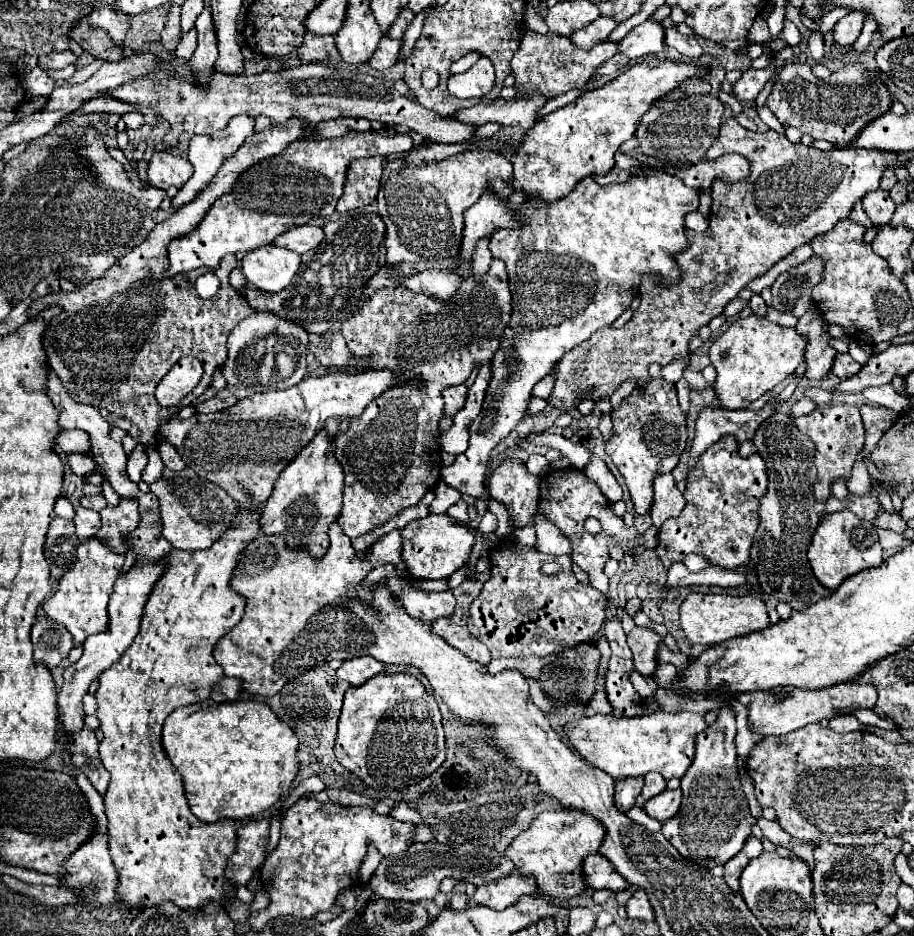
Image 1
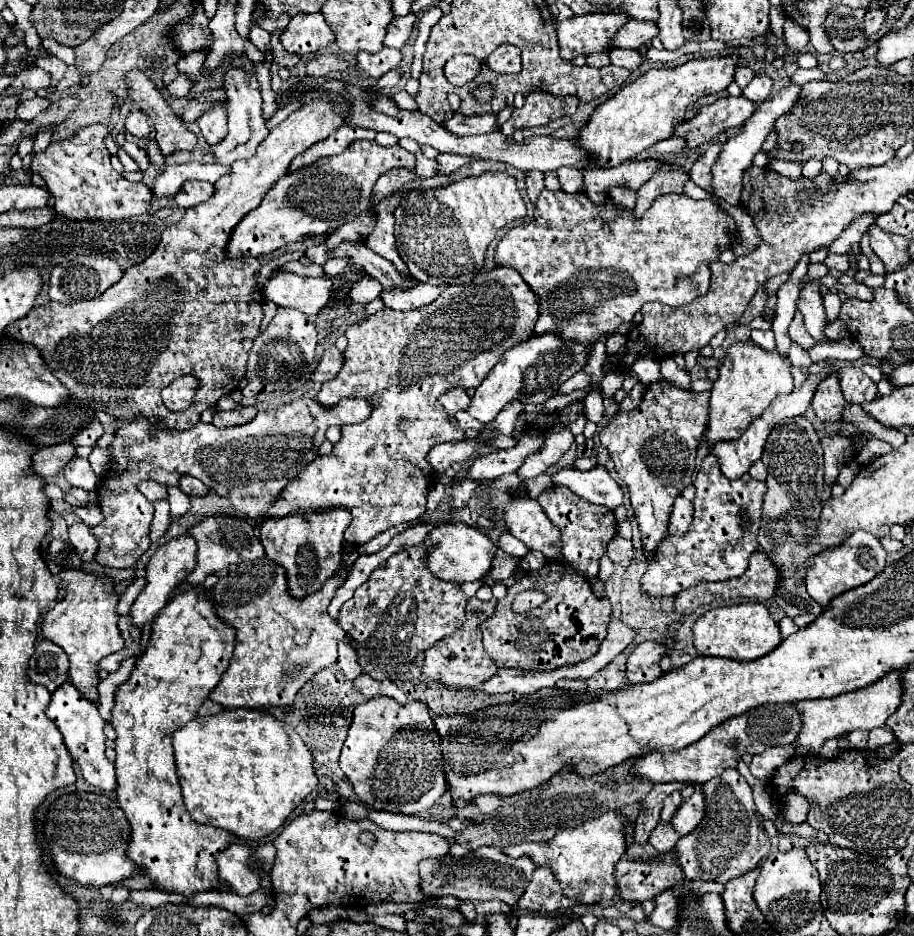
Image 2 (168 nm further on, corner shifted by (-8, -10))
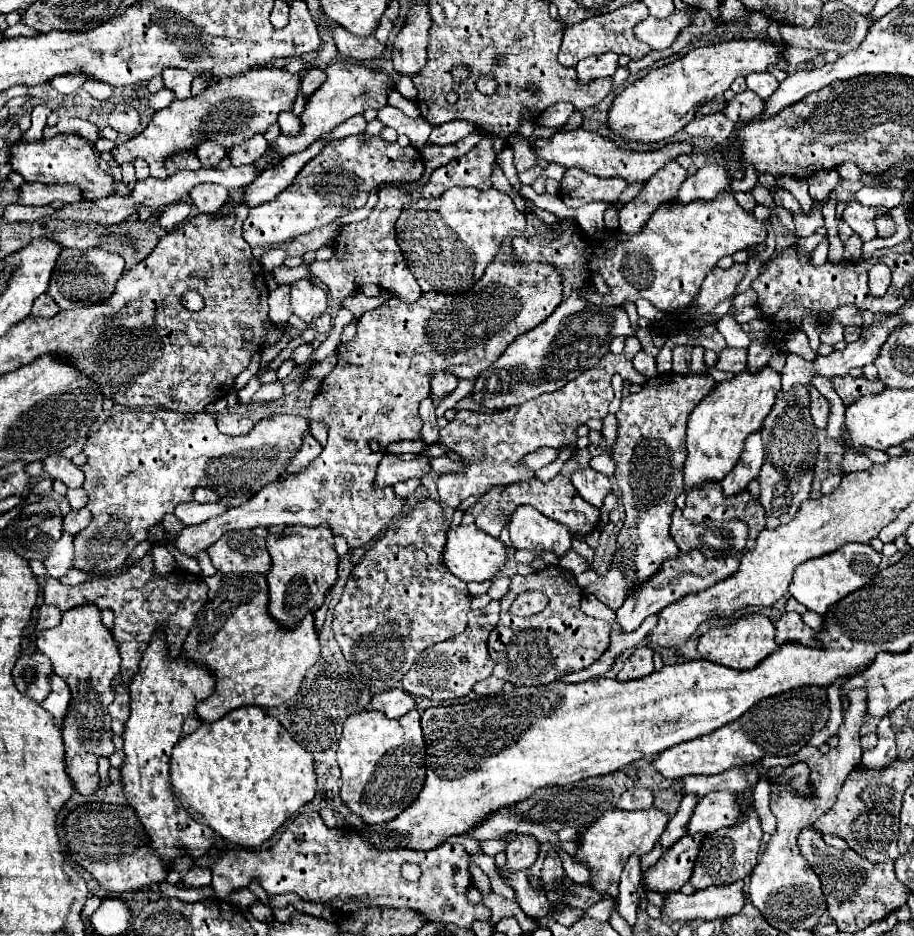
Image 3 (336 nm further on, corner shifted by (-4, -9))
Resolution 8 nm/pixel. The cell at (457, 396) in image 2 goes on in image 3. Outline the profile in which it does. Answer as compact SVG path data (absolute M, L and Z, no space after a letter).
M440 371L432 377L432 391L430 391L430 397L432 401L438 401L438 399L444 399L448 397L454 389L458 387L458 379L448 373L448 371Z

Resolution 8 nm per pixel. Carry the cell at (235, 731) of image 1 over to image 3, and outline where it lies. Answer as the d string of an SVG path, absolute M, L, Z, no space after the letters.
M254 705L238 707L218 721L202 723L194 733L182 737L172 749L170 779L174 795L194 821L212 827L224 839L248 849L268 841L286 819L314 797L316 791L312 753L300 747L278 719Z

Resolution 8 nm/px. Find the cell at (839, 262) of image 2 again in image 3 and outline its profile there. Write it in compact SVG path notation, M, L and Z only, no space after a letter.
M854 233L846 243L844 243L844 257L848 259L860 259L862 257L862 239Z

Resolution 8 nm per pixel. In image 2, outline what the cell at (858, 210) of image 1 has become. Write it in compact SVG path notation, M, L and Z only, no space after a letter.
M865 232L862 236L862 240L860 242L861 249L863 254L870 261L870 271L874 275L881 275L885 273L884 265L882 261L875 255L872 248L870 247L868 232Z

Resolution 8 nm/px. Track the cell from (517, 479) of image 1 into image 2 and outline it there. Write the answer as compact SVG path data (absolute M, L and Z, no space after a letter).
M512 498L504 510L504 520L512 536L516 536L528 550L538 550L546 560L558 560L560 550L560 530L548 520L538 500Z

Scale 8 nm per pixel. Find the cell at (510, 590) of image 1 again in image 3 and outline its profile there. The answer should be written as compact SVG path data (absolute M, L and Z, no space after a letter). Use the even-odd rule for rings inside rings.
M548 565L542 571L532 575L514 575L508 593L500 599L502 613L500 623L488 637L488 653L494 661L494 675L510 681L512 685L542 685L560 679L566 673L580 671L590 667L610 645L610 625L588 617L580 611L582 589L576 583L576 577L560 567ZM524 589L540 589L550 597L550 609L544 609L538 615L528 619L518 619L508 613L514 597L524 593Z

